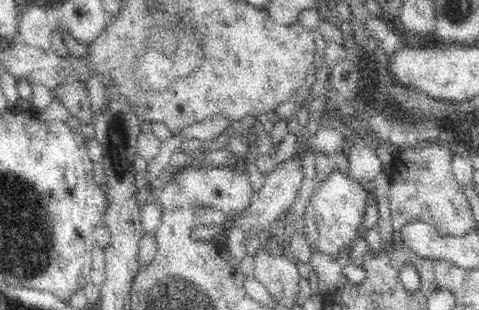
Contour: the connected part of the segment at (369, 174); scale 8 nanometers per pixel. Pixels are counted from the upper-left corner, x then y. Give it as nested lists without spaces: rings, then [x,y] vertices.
[[[360,137],[352,141],[352,146],[347,152],[349,164],[349,176],[356,179],[363,187],[381,175],[380,160],[376,154],[376,149],[365,144]]]

